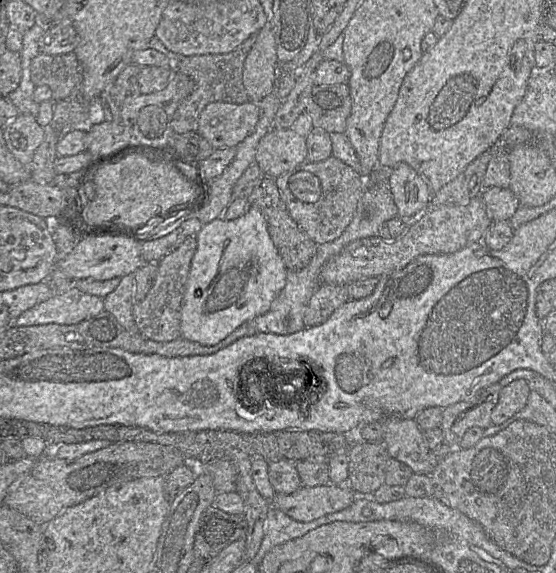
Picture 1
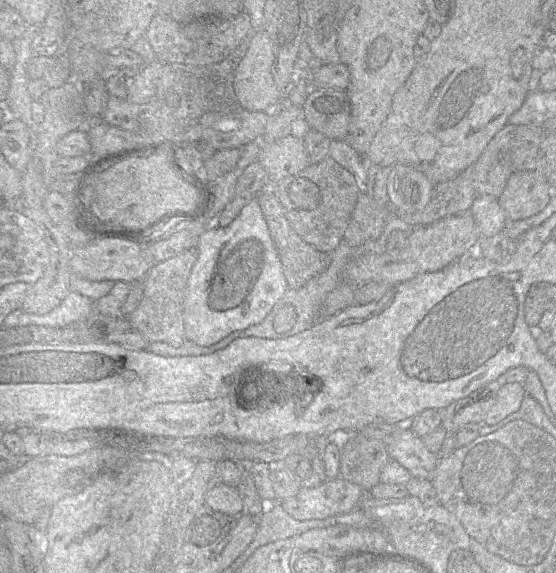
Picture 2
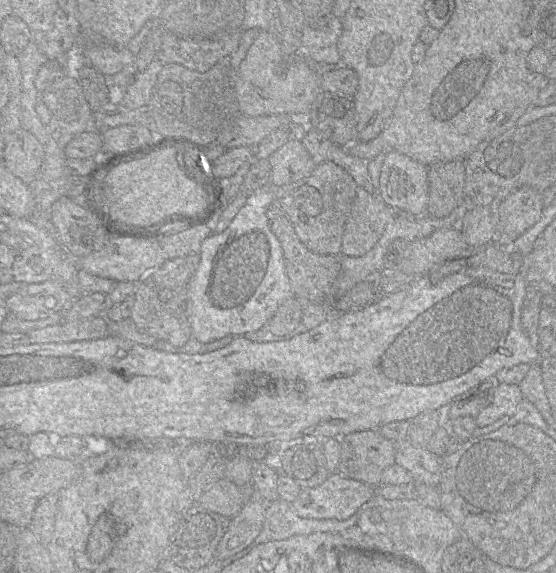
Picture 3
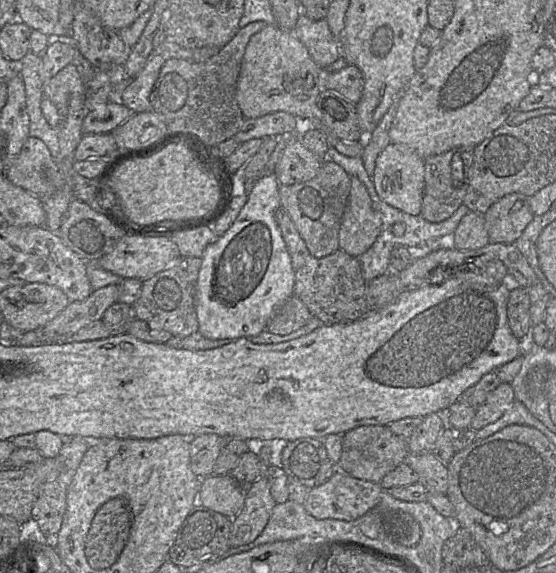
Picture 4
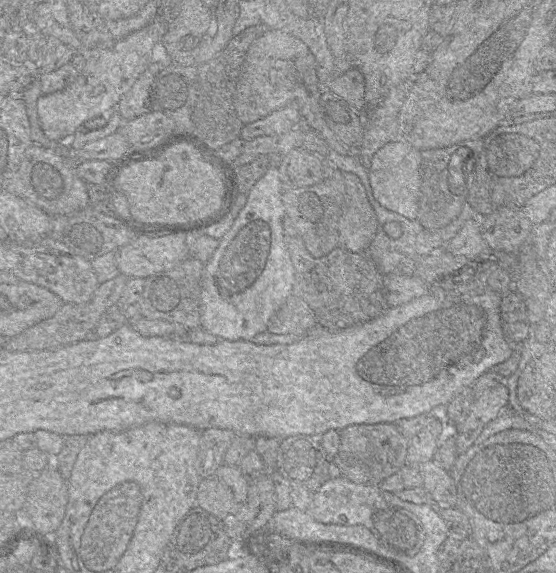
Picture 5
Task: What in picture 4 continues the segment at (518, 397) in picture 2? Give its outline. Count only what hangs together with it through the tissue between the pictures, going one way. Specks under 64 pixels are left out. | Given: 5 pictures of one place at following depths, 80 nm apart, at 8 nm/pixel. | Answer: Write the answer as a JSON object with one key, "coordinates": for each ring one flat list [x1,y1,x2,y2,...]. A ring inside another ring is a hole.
{"coordinates":[[502,382,488,394,485,402,476,409,470,429,477,431,497,421,515,401,511,384]]}

